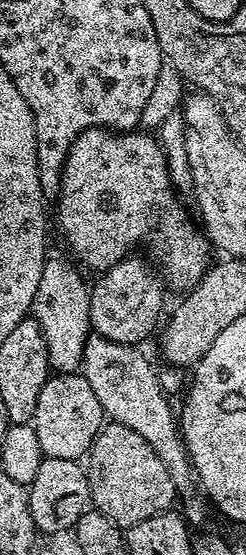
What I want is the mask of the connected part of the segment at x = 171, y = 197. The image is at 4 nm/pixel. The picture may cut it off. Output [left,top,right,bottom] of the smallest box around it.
[56,127,212,293]

